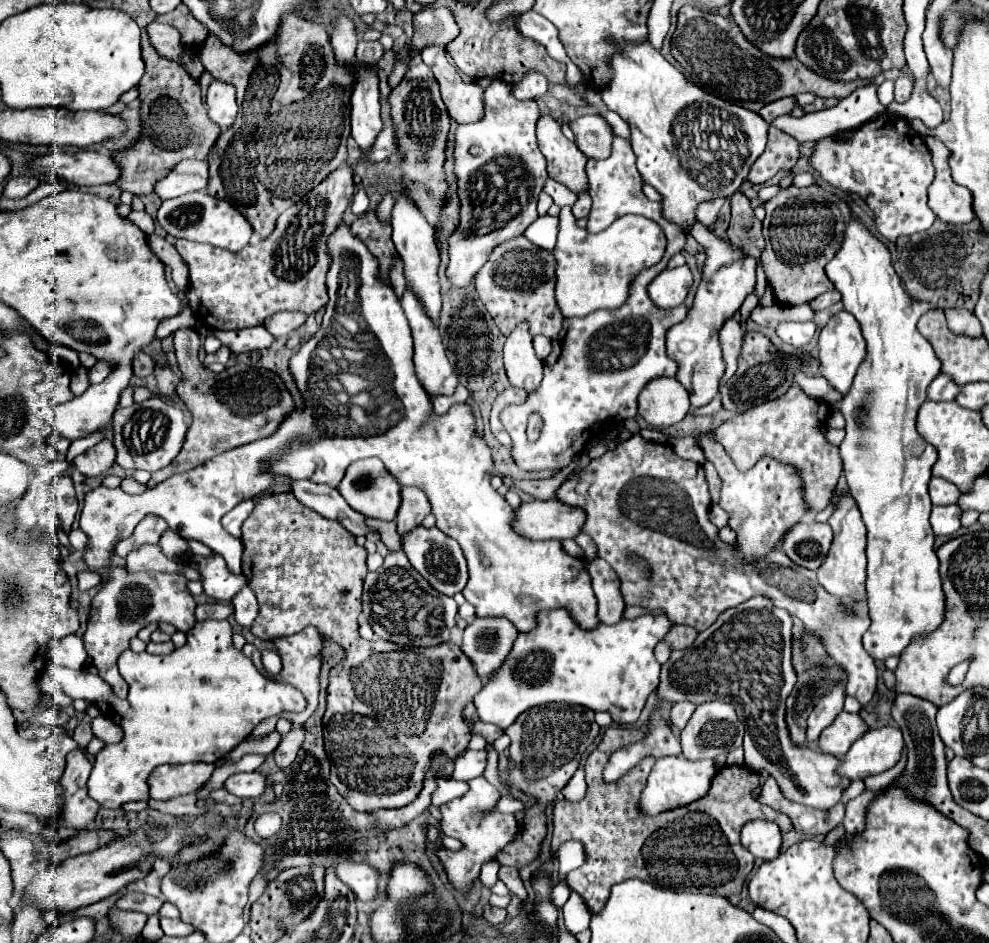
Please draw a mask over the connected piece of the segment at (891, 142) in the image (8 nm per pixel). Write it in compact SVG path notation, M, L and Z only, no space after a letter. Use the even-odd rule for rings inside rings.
M886 112L886 116L878 116L876 120L860 126L860 130L850 132L846 140L834 140L834 136L818 140L818 146L812 154L810 164L828 184L848 192L856 192L874 212L878 232L890 242L896 242L896 238L904 234L924 232L936 220L936 214L928 208L928 202L926 202L928 200L926 190L934 180L932 156L924 140L910 128L910 124L902 118L894 118L890 112Z

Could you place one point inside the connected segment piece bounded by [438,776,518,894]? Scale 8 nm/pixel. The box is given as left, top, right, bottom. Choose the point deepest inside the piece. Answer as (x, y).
(468, 818)

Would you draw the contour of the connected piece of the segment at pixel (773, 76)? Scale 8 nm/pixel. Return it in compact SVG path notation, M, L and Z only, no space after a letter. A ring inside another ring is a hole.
M690 4L682 6L678 12L678 26L672 36L672 56L684 68L686 78L696 86L752 112L758 112L764 104L774 102L776 96L810 92L817 97L842 99L854 92L856 86L870 84L866 80L860 80L860 84L824 80L822 76L816 76L816 72L800 64L796 58L776 60L762 56L762 52L744 38L744 34L732 20L714 12L704 12Z

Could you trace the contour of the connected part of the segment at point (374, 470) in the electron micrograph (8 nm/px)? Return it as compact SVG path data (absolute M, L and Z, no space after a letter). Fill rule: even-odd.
M366 458L366 460L354 462L346 470L338 490L344 496L344 500L350 504L350 508L364 514L366 518L378 518L378 520L384 520L384 522L390 522L390 520L396 518L396 512L398 512L398 506L400 506L400 484L384 468L384 464L376 458Z

